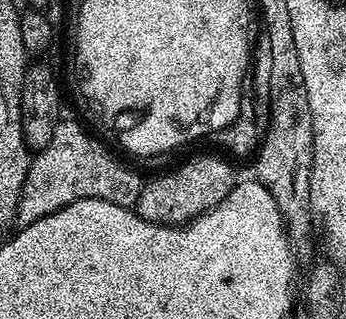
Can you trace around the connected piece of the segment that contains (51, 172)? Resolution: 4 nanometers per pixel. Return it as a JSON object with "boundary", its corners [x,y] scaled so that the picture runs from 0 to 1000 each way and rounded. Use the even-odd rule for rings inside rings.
{"boundary":[[[188,370],[156,404],[145,455],[101,476],[81,514],[69,608],[46,649],[46,687],[61,702],[95,699],[214,630],[303,624],[329,643],[390,652],[416,589],[419,564],[382,524],[367,524],[324,473],[309,473],[249,401]]]}

